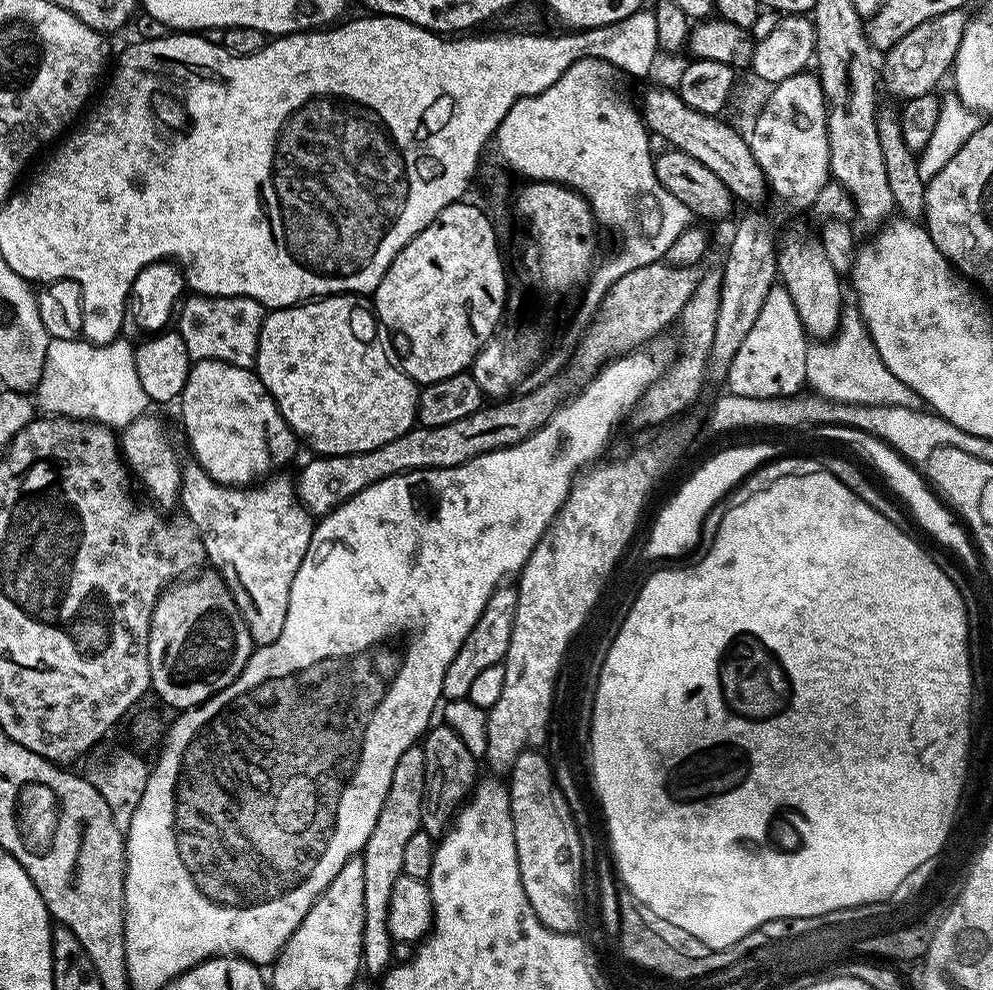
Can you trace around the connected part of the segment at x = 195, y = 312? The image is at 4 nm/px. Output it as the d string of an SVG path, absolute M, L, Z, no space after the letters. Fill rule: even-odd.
M193 293L181 303L176 330L183 338L191 361L218 360L253 369L257 360L258 338L261 337L262 322L267 313L264 304L245 296L206 296Z

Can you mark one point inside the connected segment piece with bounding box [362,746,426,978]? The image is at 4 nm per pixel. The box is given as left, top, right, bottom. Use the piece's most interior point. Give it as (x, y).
(399, 819)

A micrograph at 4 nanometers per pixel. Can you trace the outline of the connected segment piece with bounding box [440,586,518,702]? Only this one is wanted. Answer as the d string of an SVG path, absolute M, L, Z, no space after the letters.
M501 586L493 590L478 622L466 634L466 642L454 654L454 662L446 666L446 674L442 678L441 697L448 702L460 702L470 694L470 686L474 682L474 677L481 670L486 670L489 666L501 663L506 650L510 646L510 630L514 626L514 610L518 606L518 594L515 587Z

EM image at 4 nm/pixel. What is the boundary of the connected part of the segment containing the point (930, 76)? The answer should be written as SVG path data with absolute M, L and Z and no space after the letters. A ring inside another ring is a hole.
M955 8L946 14L938 14L938 18L930 18L926 22L922 22L922 26L914 26L914 30L910 30L910 34L906 34L906 38L902 38L902 42L898 42L892 48L887 49L882 56L882 88L889 92L892 96L897 96L900 102L907 102L914 98L922 98L923 96L933 95L940 84L940 79L949 75L952 63L956 61L958 54L958 46L962 42L962 34L964 28L969 22L970 16L963 8Z

